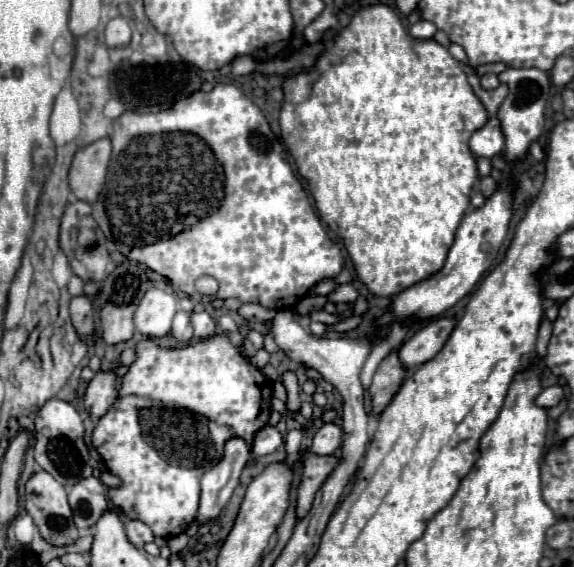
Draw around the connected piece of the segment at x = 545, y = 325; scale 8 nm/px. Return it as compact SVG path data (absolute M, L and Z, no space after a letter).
M544 317L540 323L540 329L538 329L538 339L536 339L536 351L540 353L542 359L546 357L546 345L550 341L550 335L552 335L552 321Z

